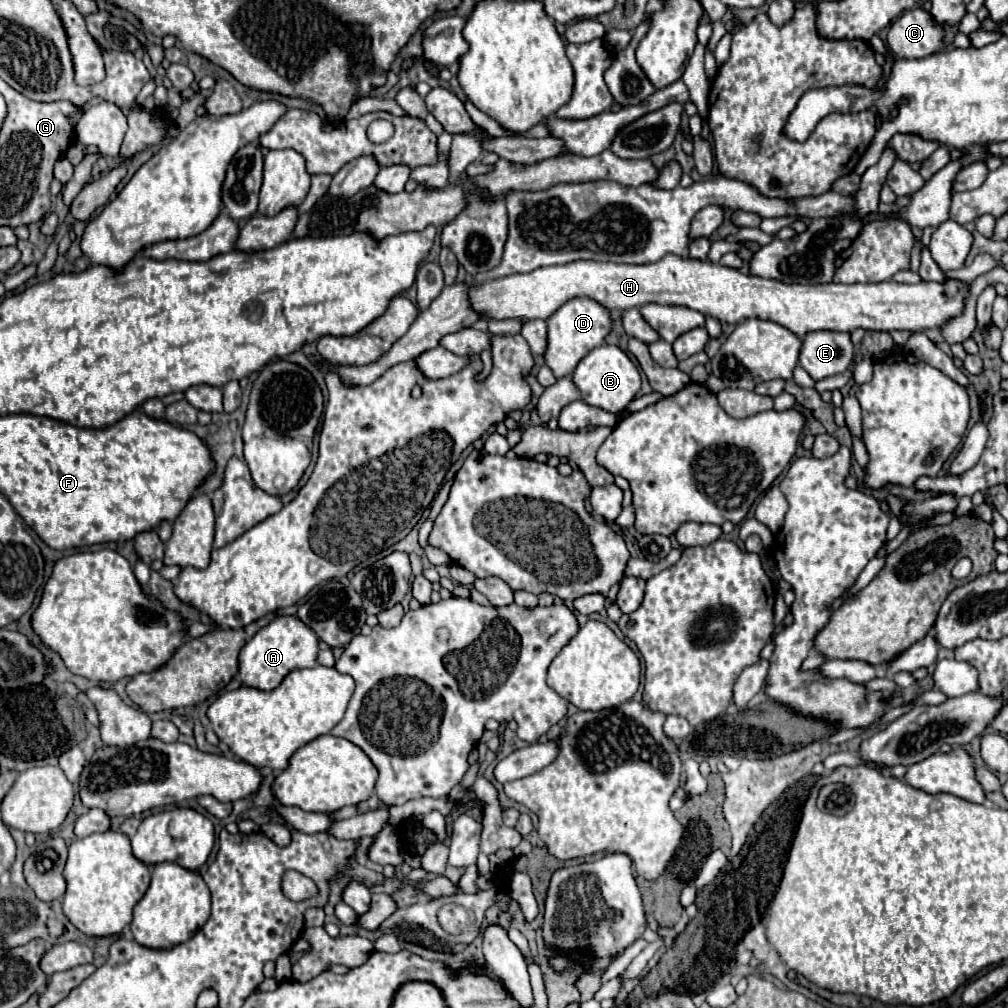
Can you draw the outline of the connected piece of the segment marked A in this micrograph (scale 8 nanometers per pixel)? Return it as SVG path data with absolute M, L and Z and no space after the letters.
M277 616L263 626L251 640L245 642L239 654L239 678L245 686L257 690L273 690L281 680L297 668L311 668L317 664L319 640L297 616Z

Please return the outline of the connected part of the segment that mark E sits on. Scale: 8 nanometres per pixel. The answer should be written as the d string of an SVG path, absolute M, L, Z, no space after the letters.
M817 330L803 338L799 364L813 380L843 374L849 370L855 358L855 346L845 332Z

